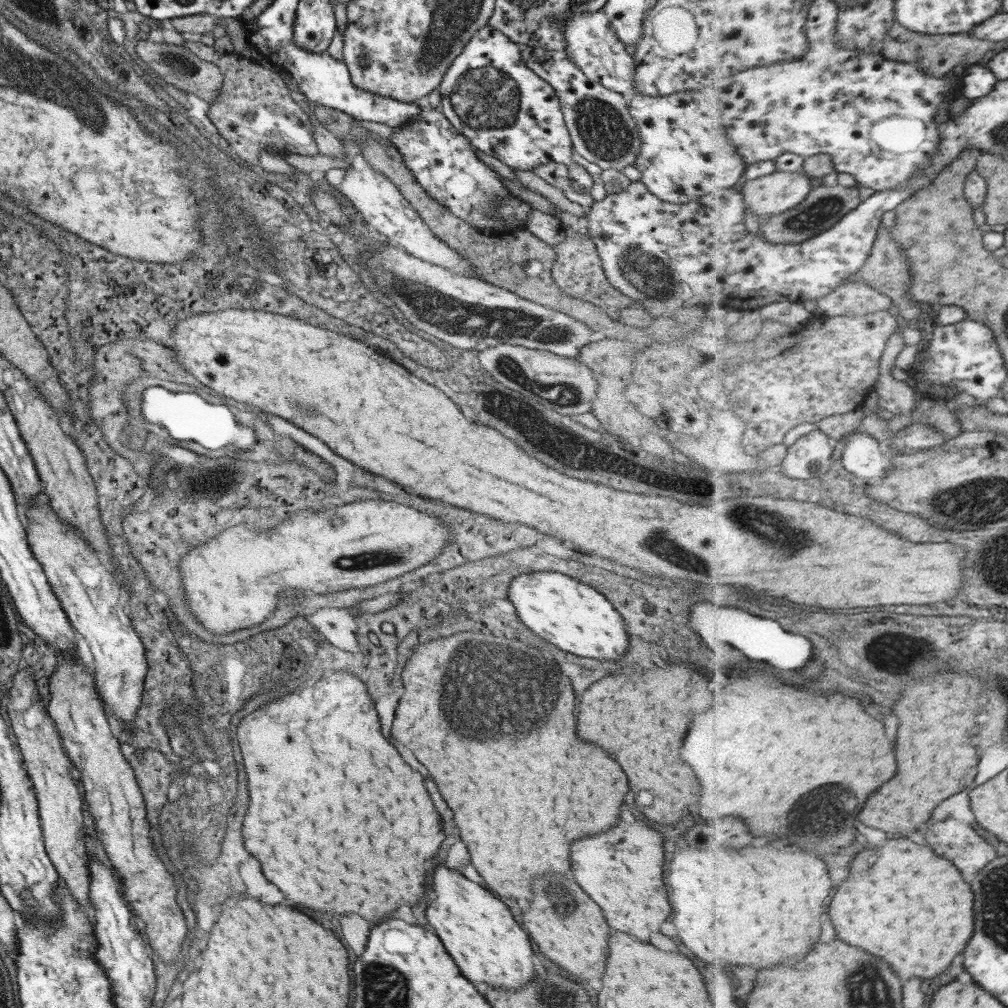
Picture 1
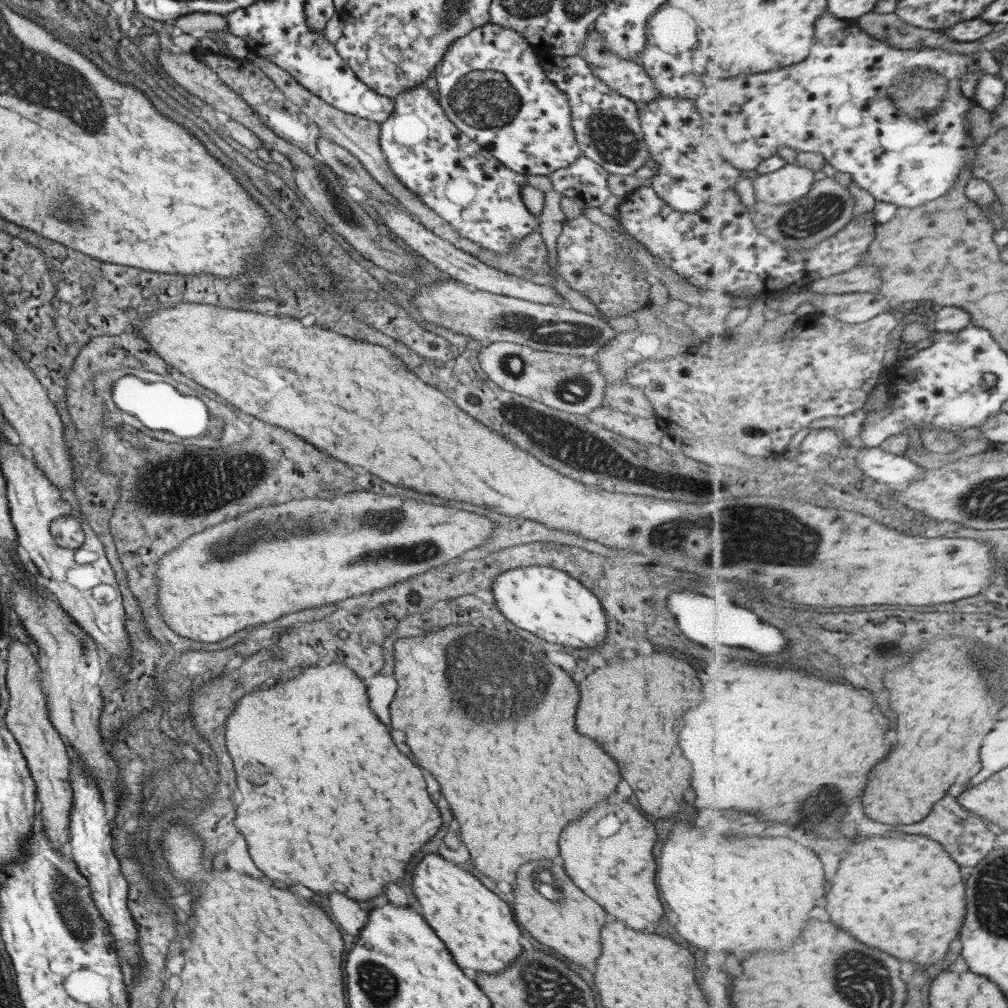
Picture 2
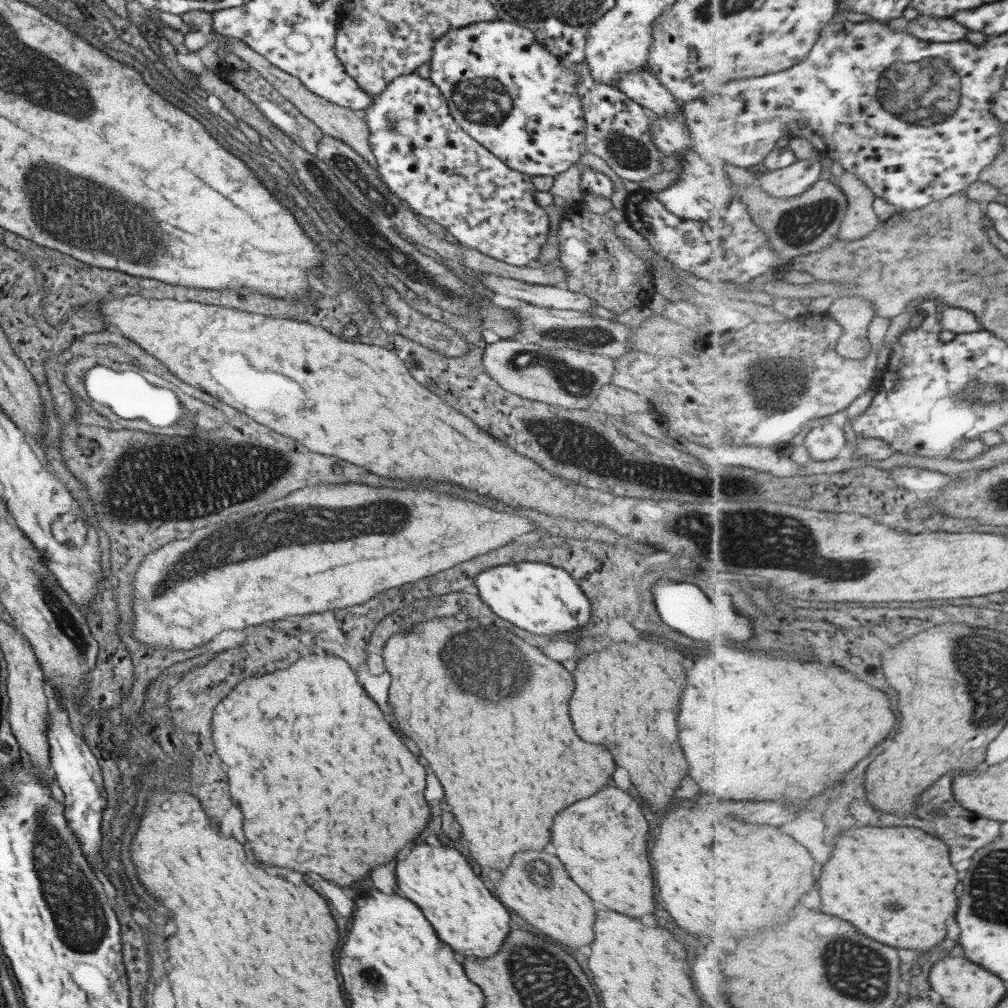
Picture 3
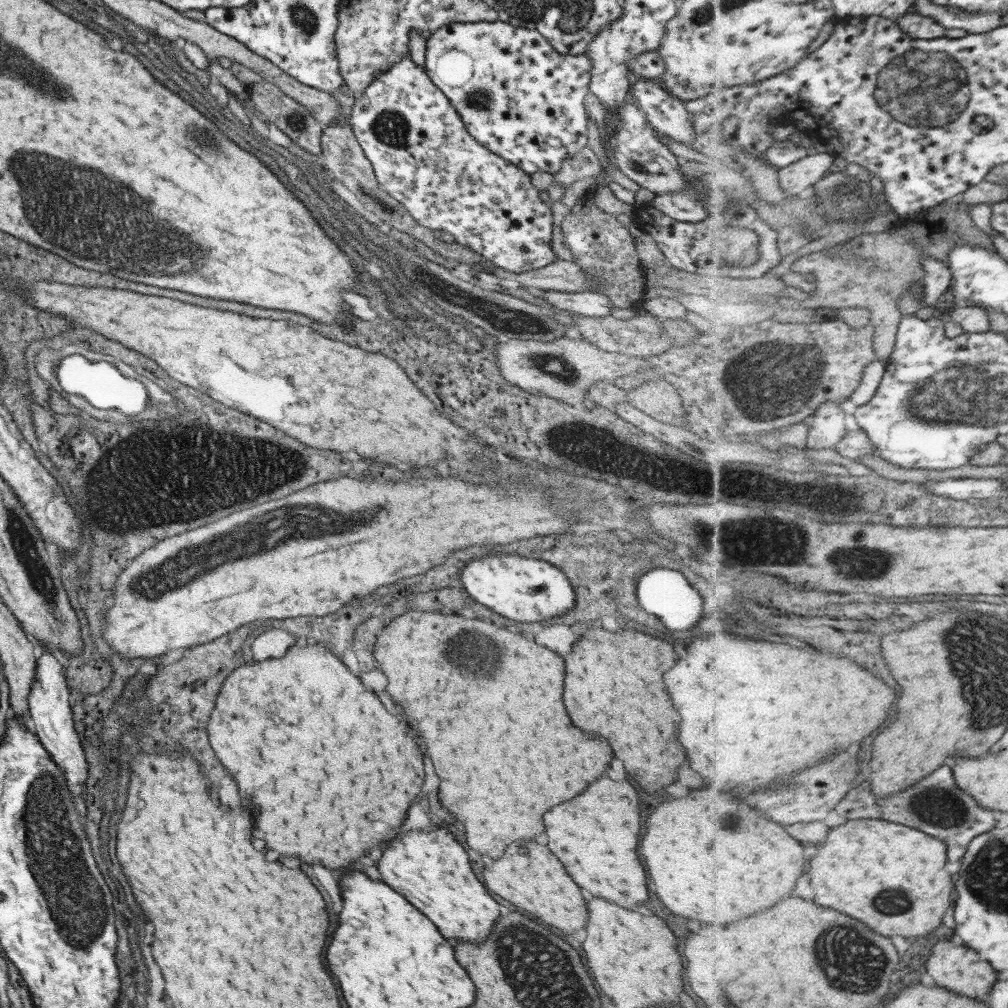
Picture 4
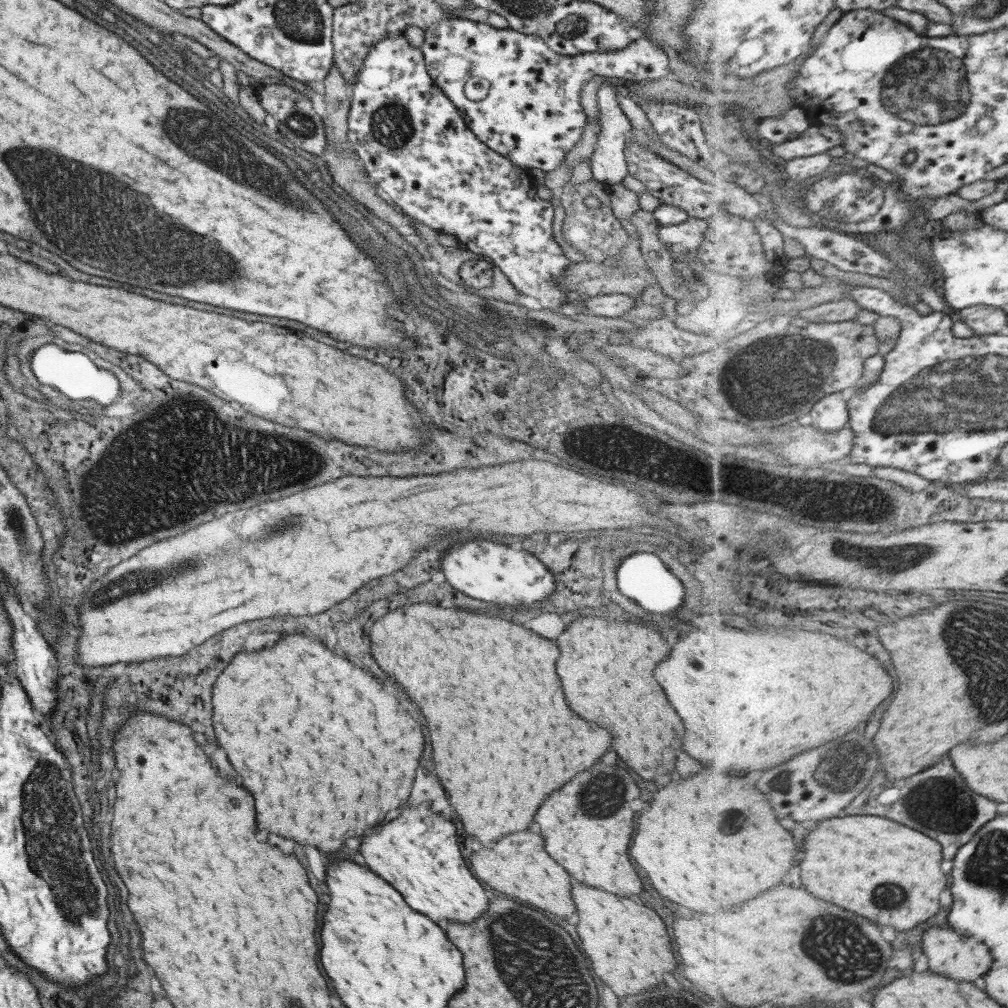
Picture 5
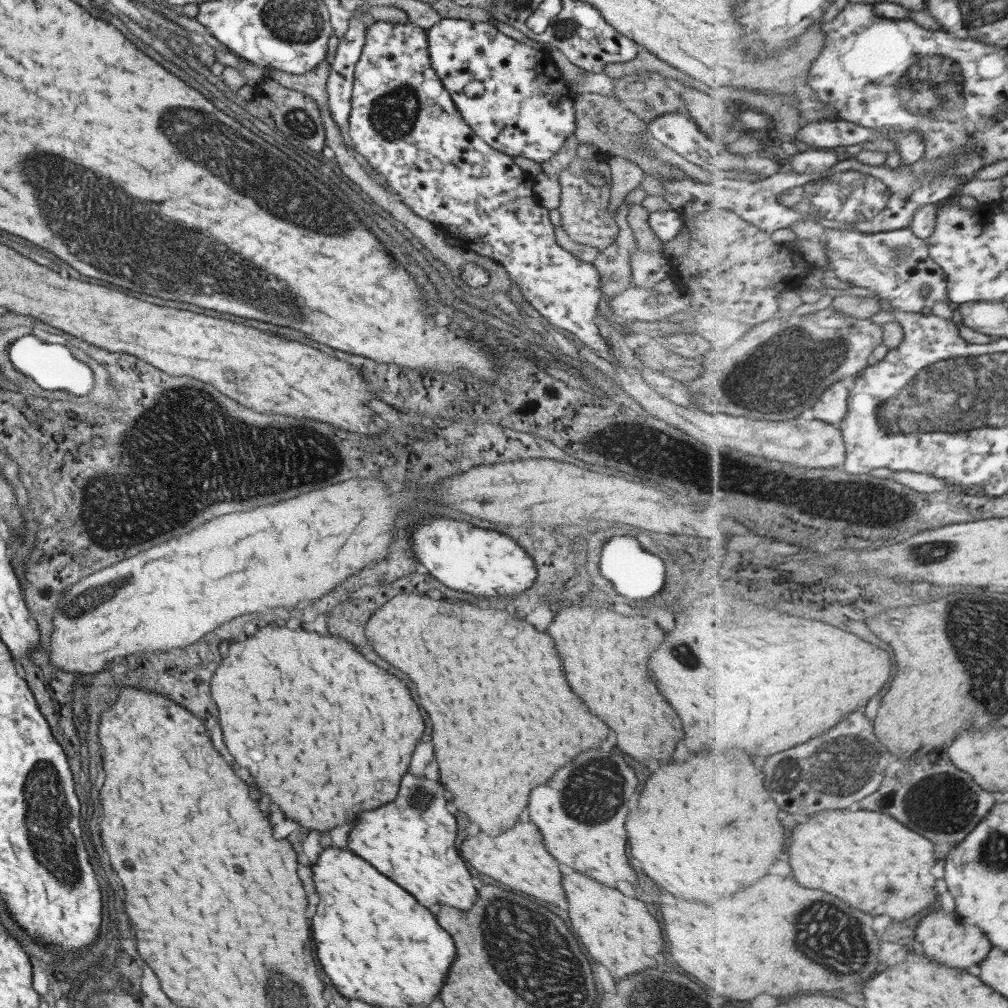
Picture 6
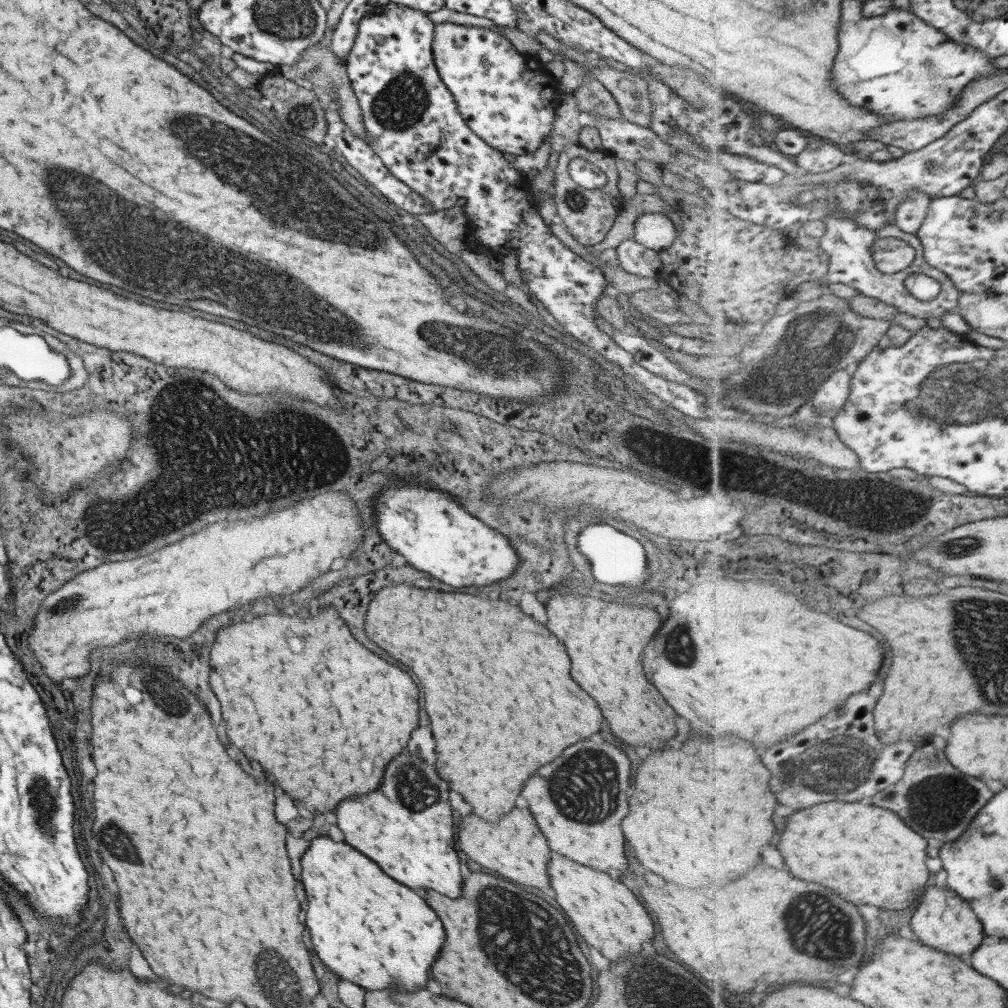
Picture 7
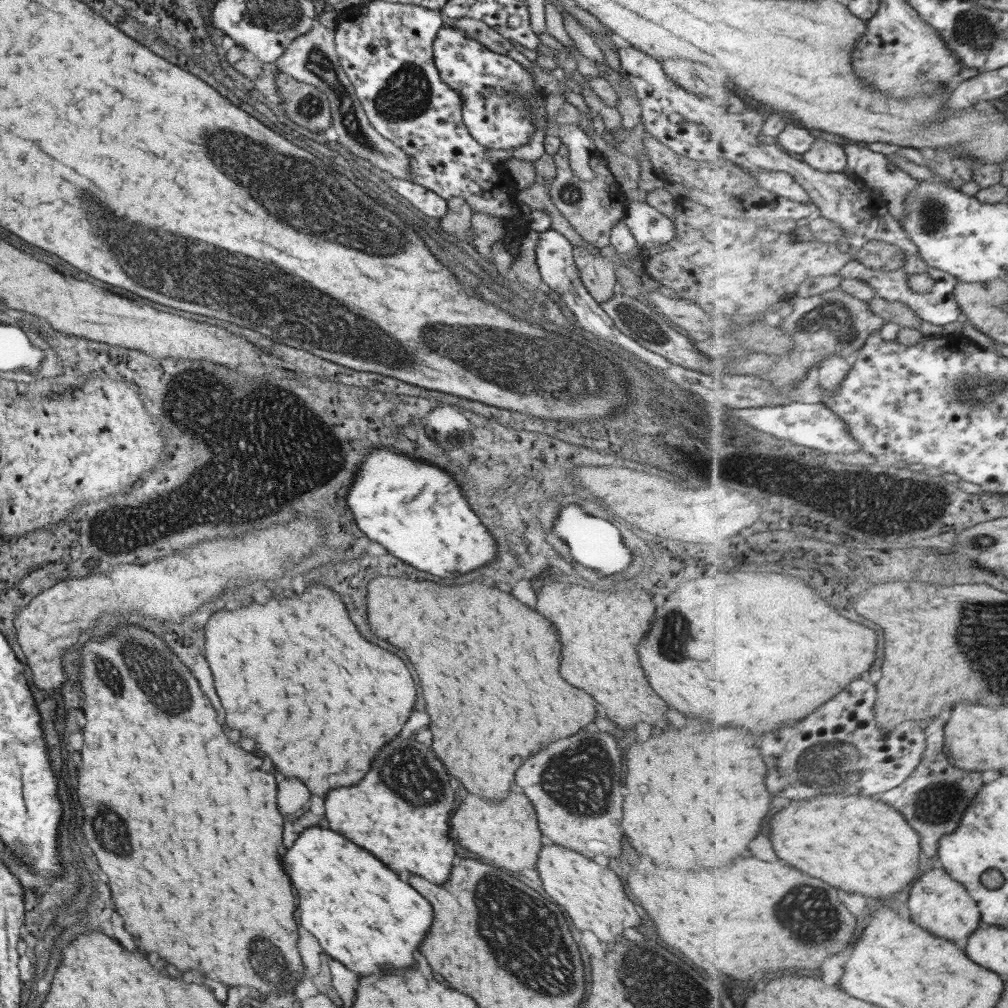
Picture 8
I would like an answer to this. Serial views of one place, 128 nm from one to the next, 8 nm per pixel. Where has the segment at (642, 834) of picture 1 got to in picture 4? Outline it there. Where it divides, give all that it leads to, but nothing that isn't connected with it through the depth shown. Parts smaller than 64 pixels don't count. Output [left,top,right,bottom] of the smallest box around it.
[543,778,647,908]

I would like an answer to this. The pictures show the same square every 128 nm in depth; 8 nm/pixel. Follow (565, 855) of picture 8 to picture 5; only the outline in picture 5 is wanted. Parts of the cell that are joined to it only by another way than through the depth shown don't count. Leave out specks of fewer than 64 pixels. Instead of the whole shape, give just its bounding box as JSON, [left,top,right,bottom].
[571,884,675,998]

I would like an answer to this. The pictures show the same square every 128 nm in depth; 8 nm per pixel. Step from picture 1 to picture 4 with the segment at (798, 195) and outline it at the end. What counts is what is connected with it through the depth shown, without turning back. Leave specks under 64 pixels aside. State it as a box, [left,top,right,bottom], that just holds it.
[778,153,835,197]

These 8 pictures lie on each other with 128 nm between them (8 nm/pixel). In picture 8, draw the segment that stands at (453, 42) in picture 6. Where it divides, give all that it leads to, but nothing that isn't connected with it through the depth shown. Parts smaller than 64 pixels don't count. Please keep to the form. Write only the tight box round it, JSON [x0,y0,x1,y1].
[432,25,543,150]

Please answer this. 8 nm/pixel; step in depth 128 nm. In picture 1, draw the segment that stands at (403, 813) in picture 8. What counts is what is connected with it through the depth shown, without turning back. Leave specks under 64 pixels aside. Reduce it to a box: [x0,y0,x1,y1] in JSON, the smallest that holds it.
[425,866,535,990]

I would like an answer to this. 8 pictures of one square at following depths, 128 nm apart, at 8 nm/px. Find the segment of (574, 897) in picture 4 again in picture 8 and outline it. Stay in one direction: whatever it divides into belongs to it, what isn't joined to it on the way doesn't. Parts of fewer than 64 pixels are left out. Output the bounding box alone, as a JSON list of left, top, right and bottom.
[451,792,543,872]

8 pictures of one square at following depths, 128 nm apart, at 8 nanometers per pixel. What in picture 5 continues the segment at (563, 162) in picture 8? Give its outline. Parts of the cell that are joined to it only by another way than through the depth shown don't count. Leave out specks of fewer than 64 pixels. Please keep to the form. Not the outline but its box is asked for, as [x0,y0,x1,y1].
[560,178,628,263]

